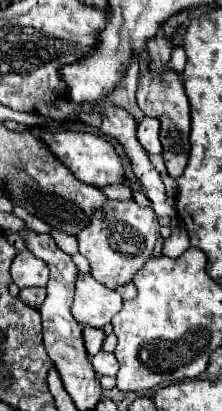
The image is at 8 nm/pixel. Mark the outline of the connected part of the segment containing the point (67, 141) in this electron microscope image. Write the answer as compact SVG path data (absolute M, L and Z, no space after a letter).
M62 131L56 135L44 135L44 141L50 145L52 153L74 173L76 179L80 179L86 185L104 187L104 185L126 185L130 189L136 189L136 181L128 179L122 157L114 149L110 141L104 137L92 135L92 133L76 133L76 131Z

